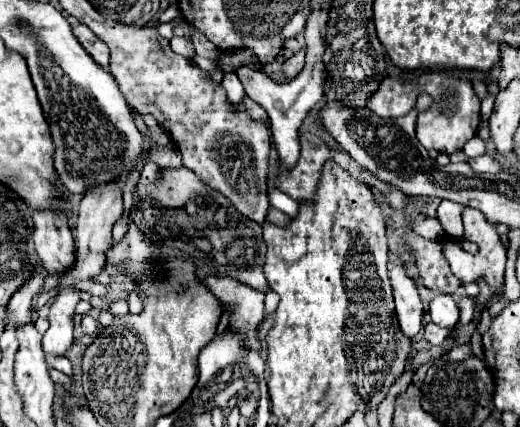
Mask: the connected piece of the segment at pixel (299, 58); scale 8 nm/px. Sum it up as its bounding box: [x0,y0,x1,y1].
[282,50,304,78]

